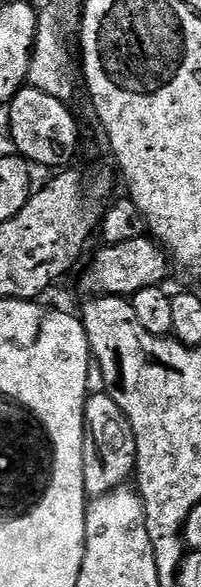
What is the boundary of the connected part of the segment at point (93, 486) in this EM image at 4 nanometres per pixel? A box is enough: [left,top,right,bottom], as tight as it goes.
[84,393,137,499]

